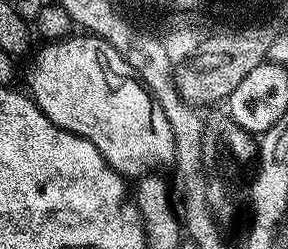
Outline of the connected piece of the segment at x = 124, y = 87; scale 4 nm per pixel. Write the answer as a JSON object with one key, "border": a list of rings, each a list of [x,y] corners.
{"border":[[[93,36],[76,37],[49,41],[36,55],[31,55],[32,71],[28,74],[26,90],[37,108],[63,130],[90,140],[90,144],[98,148],[101,159],[110,163],[121,176],[144,176],[157,167],[156,164],[171,163],[175,156],[174,135],[170,121],[151,91],[106,40]]]}

